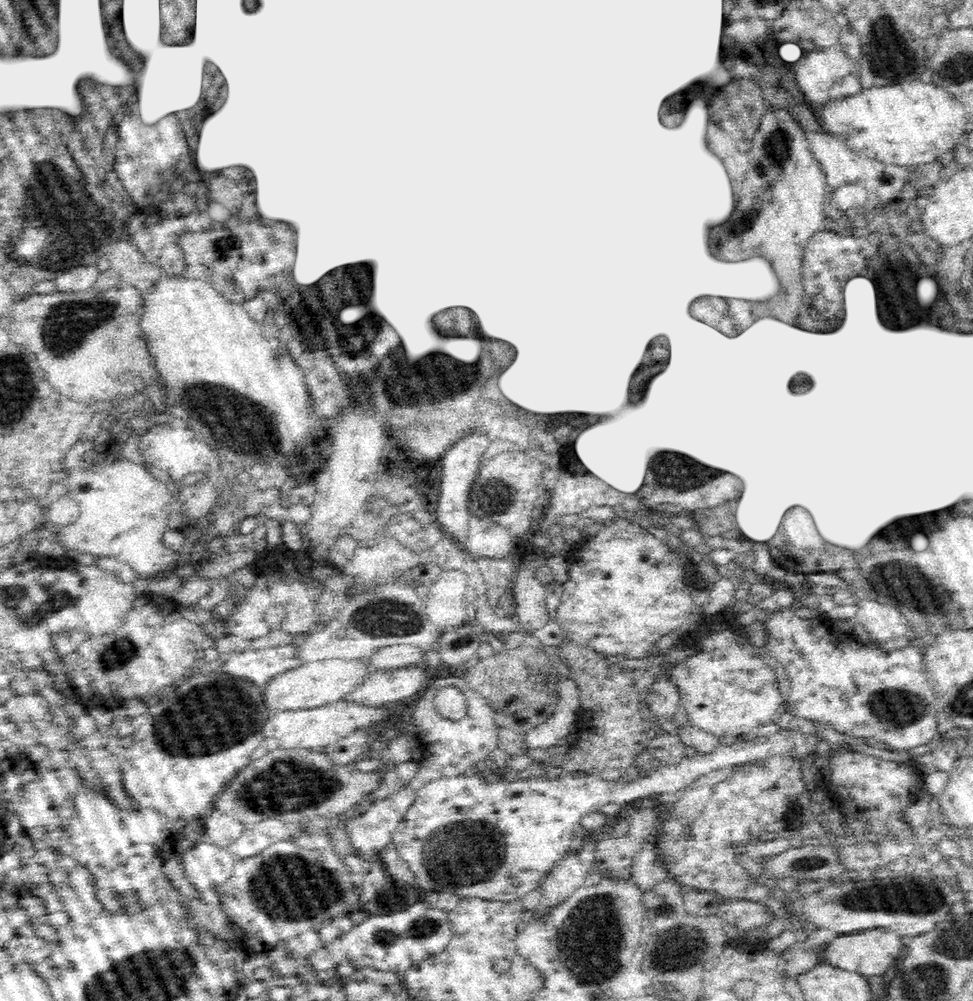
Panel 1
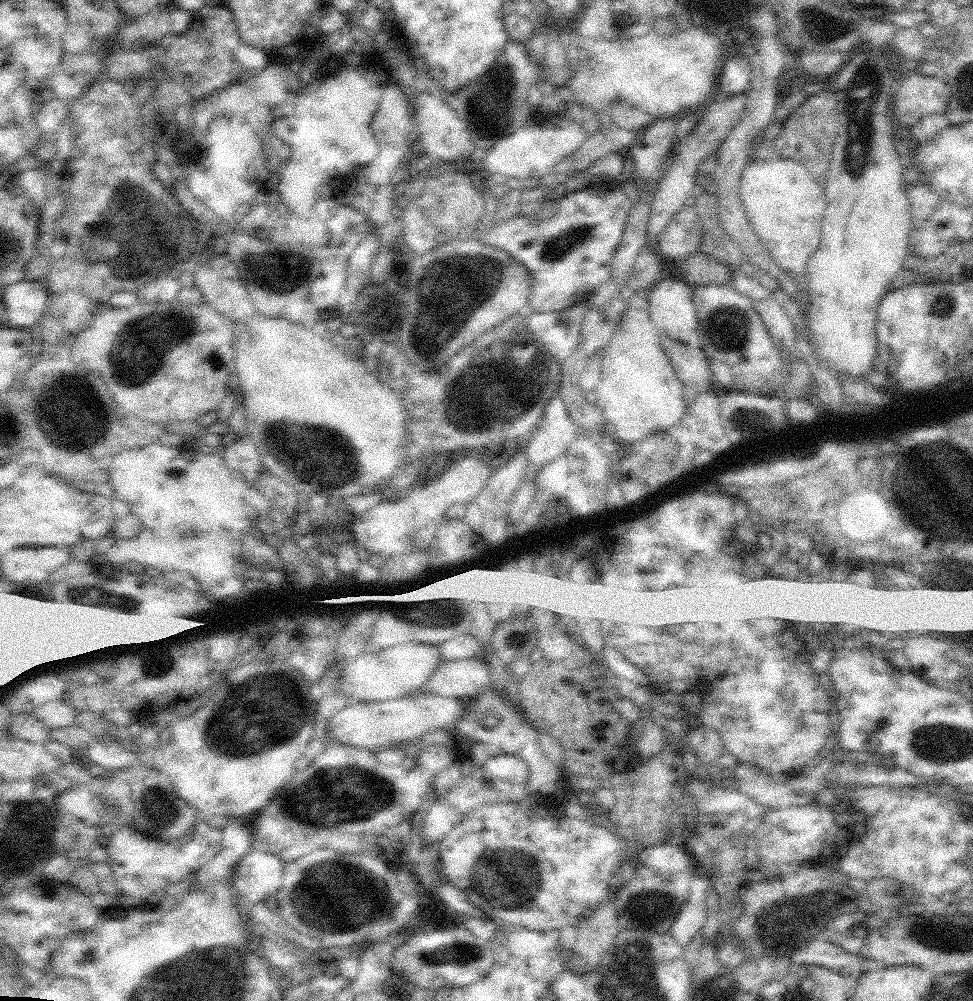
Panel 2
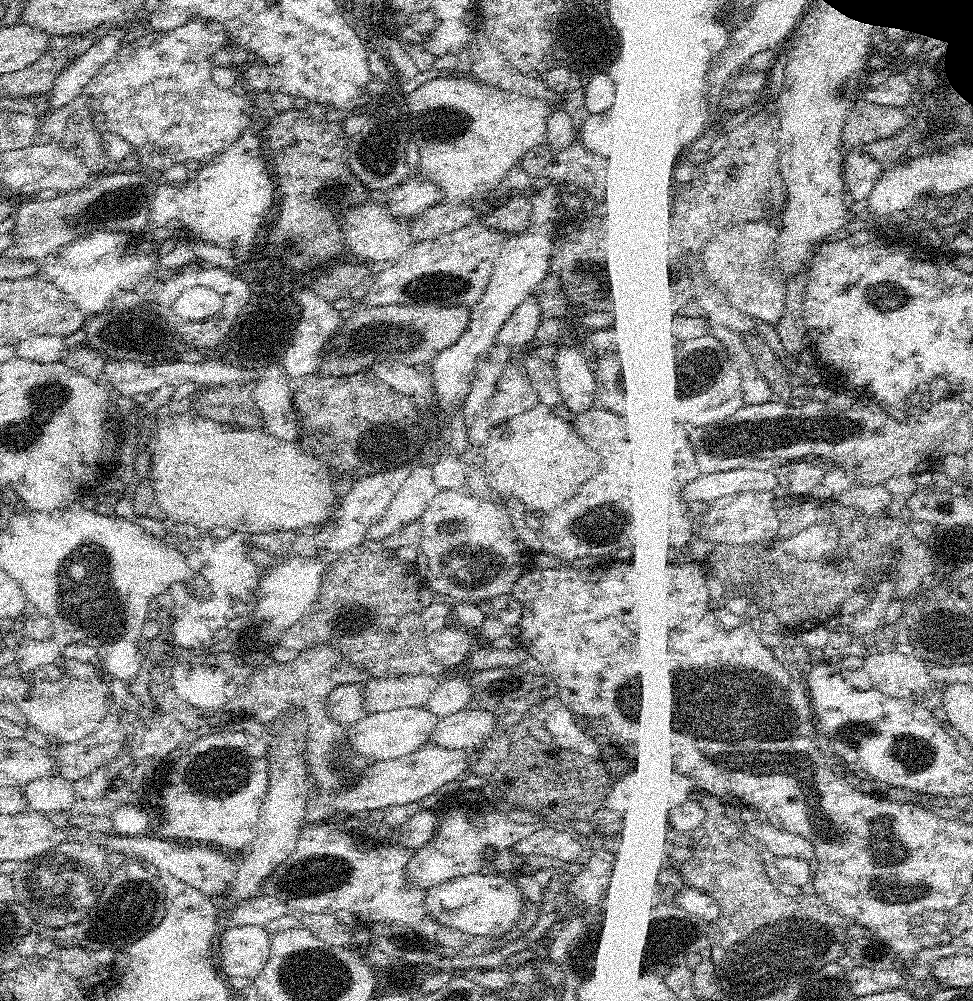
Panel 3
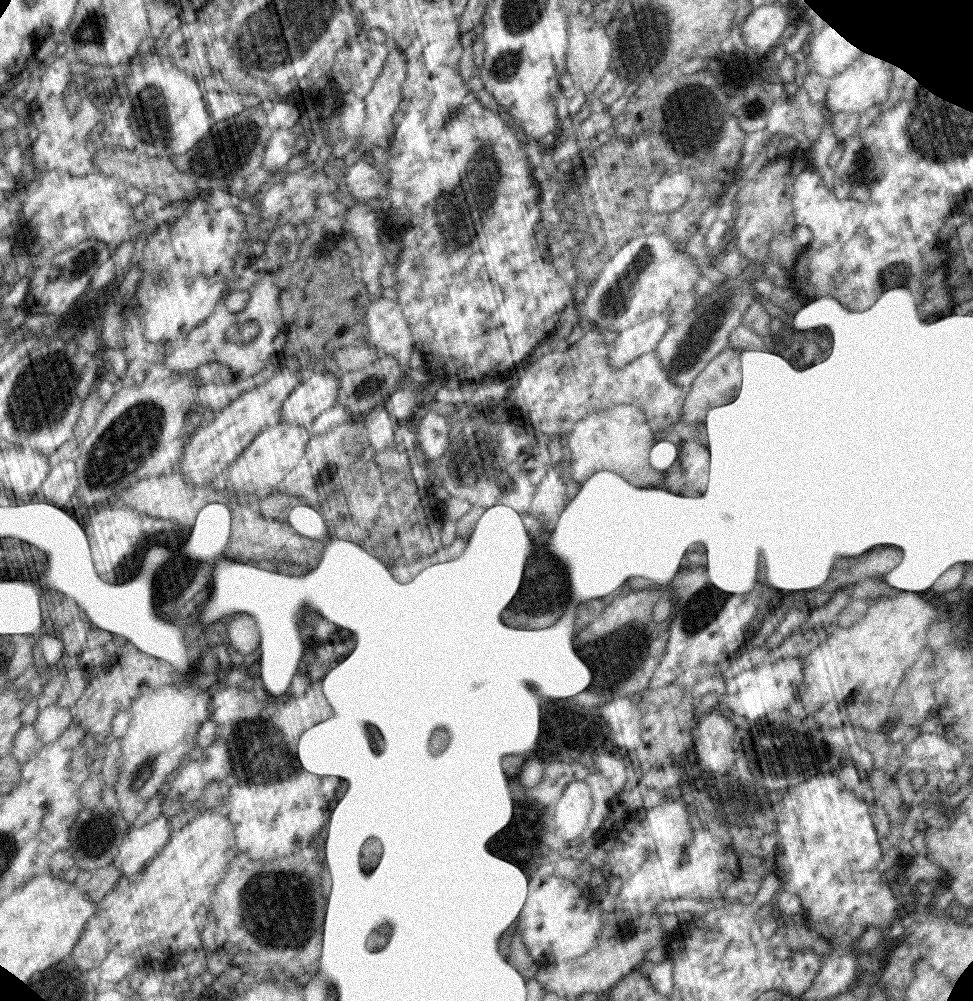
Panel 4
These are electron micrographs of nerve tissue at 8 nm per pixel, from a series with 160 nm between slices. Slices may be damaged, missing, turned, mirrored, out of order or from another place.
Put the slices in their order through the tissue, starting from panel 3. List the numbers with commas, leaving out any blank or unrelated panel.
3, 4, 2, 1

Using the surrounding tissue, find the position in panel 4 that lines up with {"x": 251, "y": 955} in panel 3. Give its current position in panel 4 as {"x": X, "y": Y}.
{"x": 27, "y": 452}

